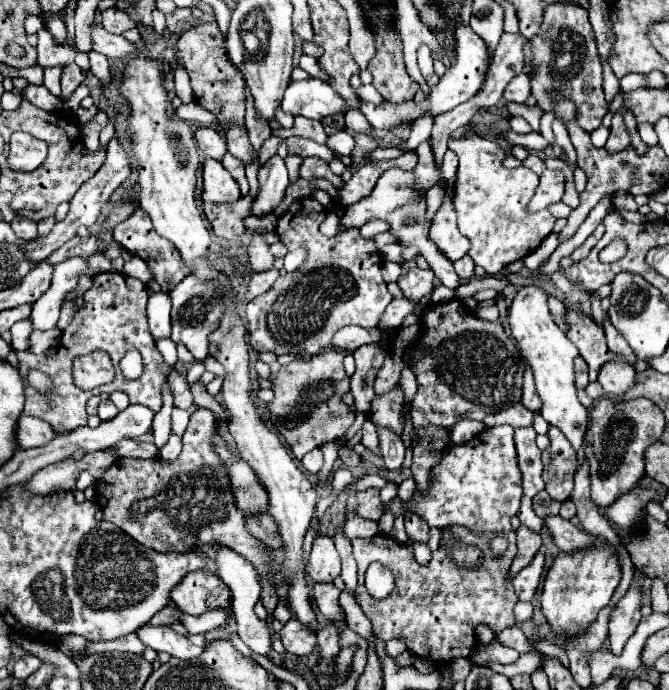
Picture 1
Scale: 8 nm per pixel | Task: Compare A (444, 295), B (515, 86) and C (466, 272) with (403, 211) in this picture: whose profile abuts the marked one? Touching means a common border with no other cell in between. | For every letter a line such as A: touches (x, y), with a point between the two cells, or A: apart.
A: touches (447, 287)
B: apart
C: touches (456, 273)

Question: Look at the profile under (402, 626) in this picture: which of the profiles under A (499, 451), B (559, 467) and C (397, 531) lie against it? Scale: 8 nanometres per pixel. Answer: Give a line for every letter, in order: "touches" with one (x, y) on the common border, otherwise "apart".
A: touches (471, 530)
B: apart
C: touches (396, 540)

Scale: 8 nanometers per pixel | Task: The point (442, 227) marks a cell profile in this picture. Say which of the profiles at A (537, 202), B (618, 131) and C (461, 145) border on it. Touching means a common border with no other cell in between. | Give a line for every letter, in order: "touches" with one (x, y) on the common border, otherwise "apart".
A: apart
B: apart
C: touches (457, 220)

